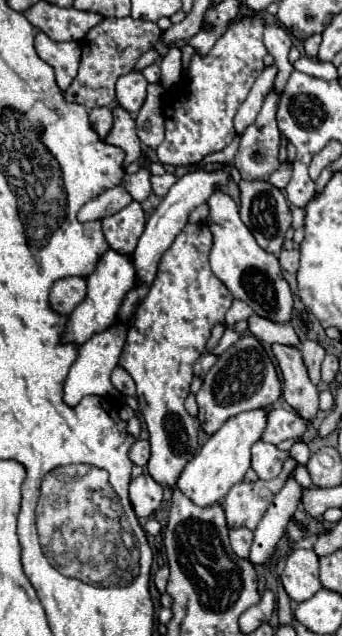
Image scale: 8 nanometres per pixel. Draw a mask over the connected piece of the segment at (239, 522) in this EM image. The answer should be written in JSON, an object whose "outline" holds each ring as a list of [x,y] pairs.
{"outline":[[[289,457],[283,463],[283,471],[279,477],[269,479],[269,481],[253,481],[253,483],[237,483],[229,489],[227,497],[223,499],[223,509],[227,517],[229,527],[247,527],[255,529],[261,517],[265,515],[271,499],[283,489],[283,483],[291,477],[293,469],[297,467],[297,461]]]}

